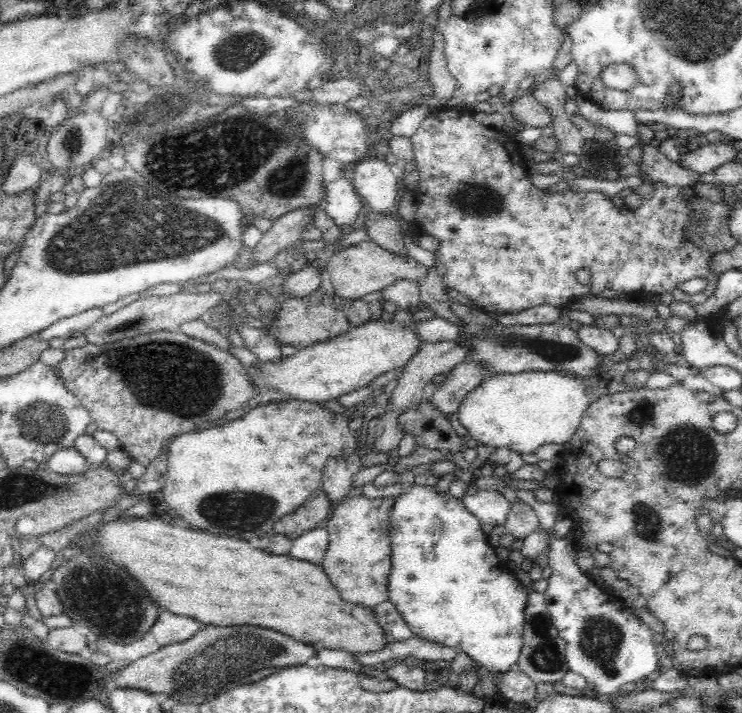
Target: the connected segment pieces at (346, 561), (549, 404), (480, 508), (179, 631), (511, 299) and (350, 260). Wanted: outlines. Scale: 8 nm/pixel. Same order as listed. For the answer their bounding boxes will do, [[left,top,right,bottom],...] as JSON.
[[320,495,396,608],[455,370,590,455],[461,483,512,525],[151,608,200,648],[408,107,719,320],[325,238,428,300]]

